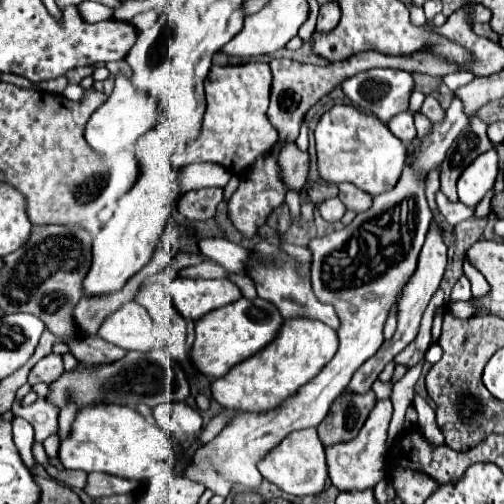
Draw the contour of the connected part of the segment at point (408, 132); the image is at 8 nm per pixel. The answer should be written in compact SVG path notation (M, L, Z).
M403 111L403 113L397 113L395 117L391 117L391 121L385 123L389 127L389 131L401 139L403 143L409 143L413 141L413 137L417 135L415 133L415 125L413 125L413 115L409 111Z

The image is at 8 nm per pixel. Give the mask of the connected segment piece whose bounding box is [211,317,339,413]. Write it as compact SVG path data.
M305 317L285 319L277 337L261 349L261 353L237 363L225 377L213 381L213 399L225 409L241 409L249 413L271 411L313 379L329 363L337 345L337 333L329 325Z

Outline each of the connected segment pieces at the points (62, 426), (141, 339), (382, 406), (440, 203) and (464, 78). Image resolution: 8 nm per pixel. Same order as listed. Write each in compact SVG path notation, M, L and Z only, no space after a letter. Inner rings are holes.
M67 401L63 407L61 407L61 413L59 413L59 437L65 439L69 429L71 429L71 423L75 419L75 413L77 413L77 405L75 401Z
M131 301L105 319L105 323L99 329L99 337L127 351L145 353L157 349L151 327L153 321L149 313L141 305Z
M389 399L377 401L371 409L363 429L353 441L339 443L327 447L327 463L329 463L329 477L339 491L365 491L375 487L383 479L383 457L385 457L385 439L387 427L393 413L393 405Z
M441 191L435 193L435 201L437 201L437 207L439 207L441 215L443 215L451 225L461 223L461 221L469 219L469 217L475 213L475 209L469 209L469 207L463 205L461 201L457 201L457 203L449 201Z
M454 72L445 75L445 77L443 77L443 83L445 83L449 89L457 89L457 87L467 85L469 81L473 81L473 77L475 77L475 75L471 72Z

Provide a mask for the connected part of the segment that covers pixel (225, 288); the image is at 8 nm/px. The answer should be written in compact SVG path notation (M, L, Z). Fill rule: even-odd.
M175 277L167 293L187 321L197 321L205 313L241 299L239 287L229 279L189 279Z

